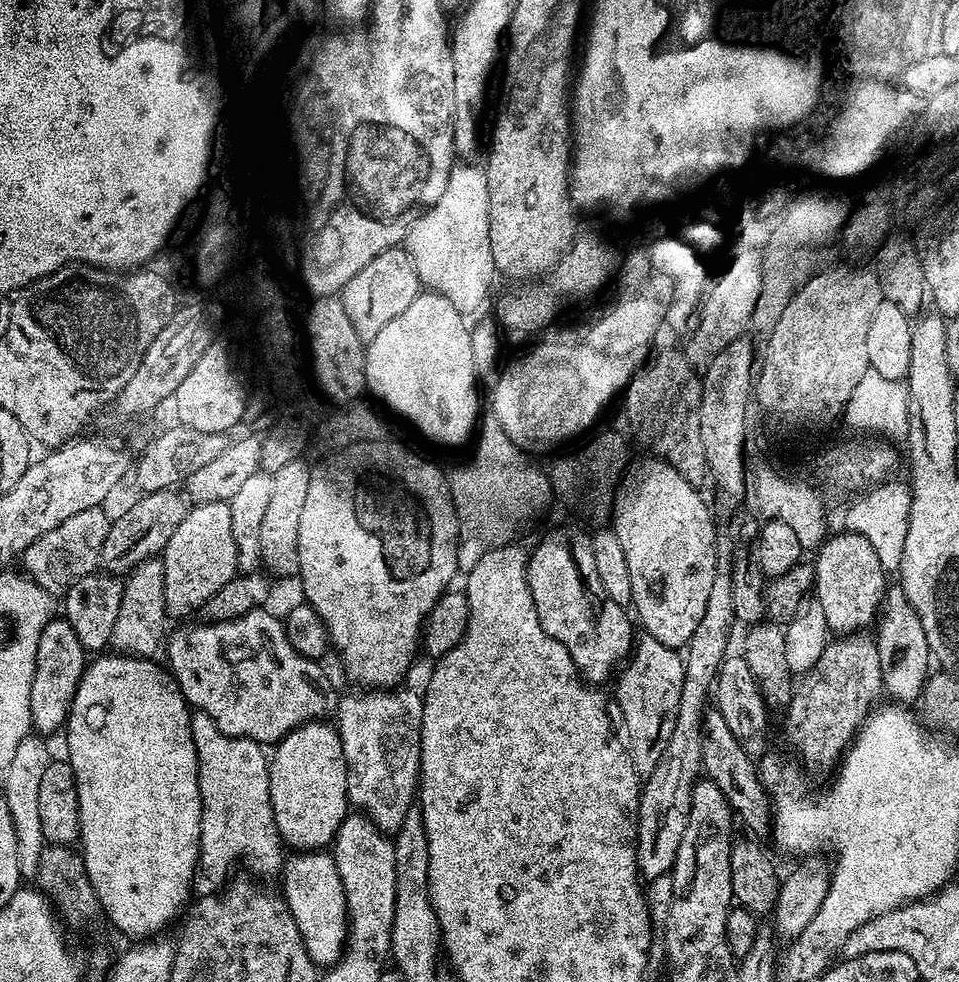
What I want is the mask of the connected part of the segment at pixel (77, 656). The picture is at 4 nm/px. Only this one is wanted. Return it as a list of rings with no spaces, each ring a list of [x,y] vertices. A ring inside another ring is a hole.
[[[53,618],[38,638],[38,658],[34,670],[34,682],[30,682],[30,718],[39,735],[48,738],[51,732],[65,727],[68,722],[68,706],[78,690],[78,682],[86,667],[86,653],[74,634],[74,626],[63,618]]]

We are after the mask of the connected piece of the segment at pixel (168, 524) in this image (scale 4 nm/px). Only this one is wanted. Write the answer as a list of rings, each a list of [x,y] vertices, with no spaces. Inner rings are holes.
[[[179,491],[149,492],[139,497],[120,517],[108,526],[106,542],[102,542],[99,567],[109,576],[123,578],[144,560],[159,557],[166,542],[178,530],[178,522],[187,514],[189,505]]]

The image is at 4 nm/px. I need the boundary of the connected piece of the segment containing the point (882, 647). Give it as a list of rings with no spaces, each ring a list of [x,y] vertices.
[[[893,591],[887,597],[886,611],[879,628],[880,636],[878,635],[876,641],[882,662],[884,692],[892,695],[897,705],[912,706],[915,700],[917,703],[923,697],[924,687],[928,685],[928,677],[933,671],[934,657],[928,645],[926,630],[922,628],[922,622],[914,606],[908,603],[903,591]]]

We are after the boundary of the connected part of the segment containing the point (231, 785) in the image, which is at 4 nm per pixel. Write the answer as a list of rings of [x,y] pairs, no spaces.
[[[193,711],[191,718],[201,798],[199,875],[220,886],[233,875],[232,867],[245,860],[257,877],[279,877],[284,871],[286,852],[270,806],[269,757],[265,749],[245,736],[222,734],[204,712]]]

